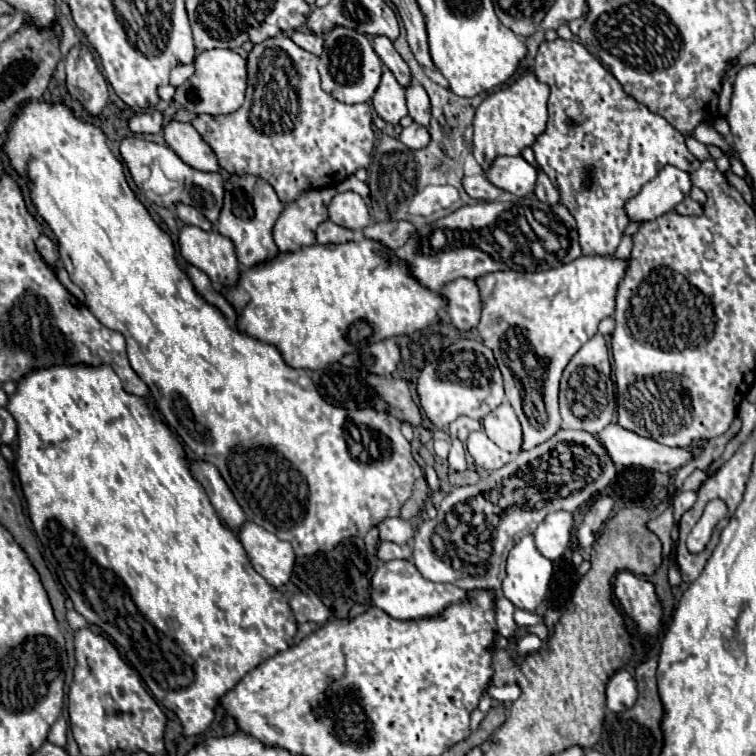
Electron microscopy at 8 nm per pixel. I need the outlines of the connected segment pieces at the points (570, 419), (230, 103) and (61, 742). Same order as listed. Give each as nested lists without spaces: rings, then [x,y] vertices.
[[[595,334],[567,364],[561,378],[559,390],[559,408],[563,424],[561,428],[571,430],[585,430],[591,434],[601,432],[607,424],[611,424],[615,414],[615,392],[611,382],[611,364],[609,364],[609,350],[605,338]]]
[[[213,48],[195,56],[195,72],[181,86],[175,88],[175,102],[193,114],[231,114],[235,112],[245,98],[247,86],[247,66],[245,58],[235,50]]]
[[[59,718],[53,724],[53,728],[49,732],[49,742],[53,742],[59,748],[65,748],[65,742],[67,742],[67,722],[65,722],[65,718]]]

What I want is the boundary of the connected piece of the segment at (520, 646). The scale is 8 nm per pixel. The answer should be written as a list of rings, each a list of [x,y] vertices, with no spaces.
[[[527,634],[527,636],[519,638],[519,642],[517,642],[517,652],[525,656],[525,654],[529,654],[529,652],[539,650],[539,646],[541,646],[541,638],[535,636],[535,634]]]

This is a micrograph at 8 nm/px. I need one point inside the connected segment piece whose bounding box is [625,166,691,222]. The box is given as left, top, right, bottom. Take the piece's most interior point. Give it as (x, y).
(671, 185)

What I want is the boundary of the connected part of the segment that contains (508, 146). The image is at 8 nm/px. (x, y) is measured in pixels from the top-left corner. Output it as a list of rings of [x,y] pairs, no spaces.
[[[527,72],[513,84],[491,92],[479,104],[473,120],[473,156],[483,170],[487,170],[497,156],[519,156],[523,148],[531,146],[537,140],[547,122],[547,98],[549,86],[541,84],[533,72]]]

